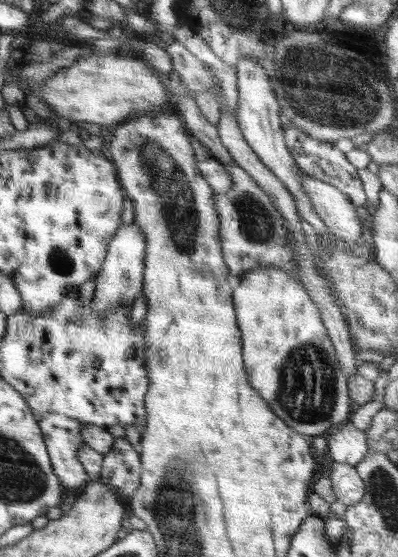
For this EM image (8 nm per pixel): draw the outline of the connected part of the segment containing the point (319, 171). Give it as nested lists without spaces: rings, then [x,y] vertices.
[[[288,123],[284,127],[284,135],[286,147],[300,169],[310,176],[334,185],[344,196],[349,197],[350,204],[357,209],[363,209],[366,206],[367,197],[358,170],[348,161],[345,153],[338,149],[336,142],[318,141],[314,137],[301,133],[295,126],[290,126]]]

